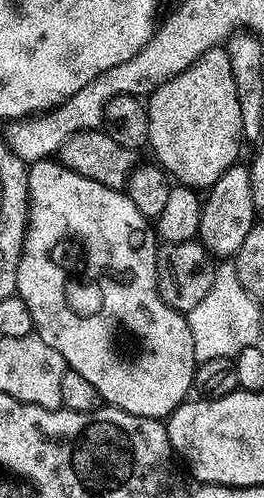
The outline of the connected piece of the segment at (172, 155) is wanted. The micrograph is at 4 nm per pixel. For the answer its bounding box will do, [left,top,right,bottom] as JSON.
[146,47,244,190]

